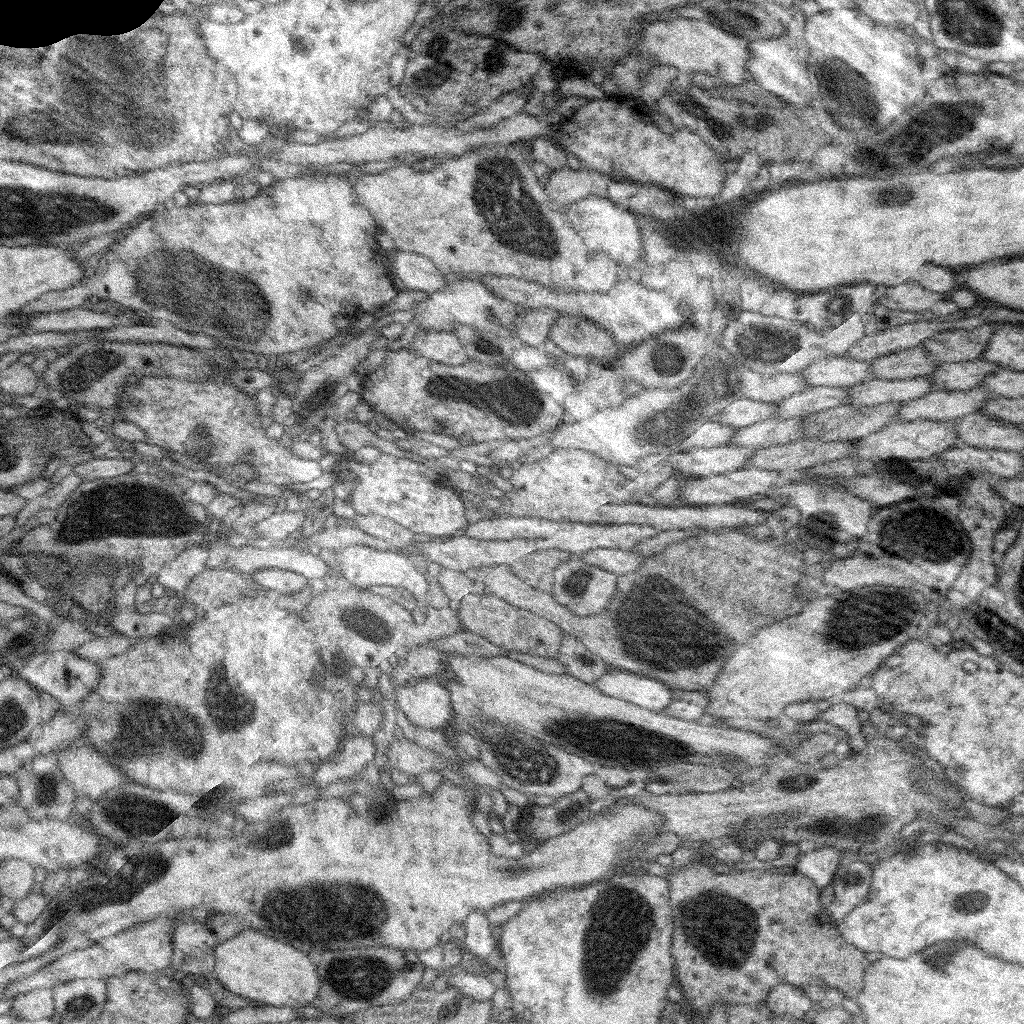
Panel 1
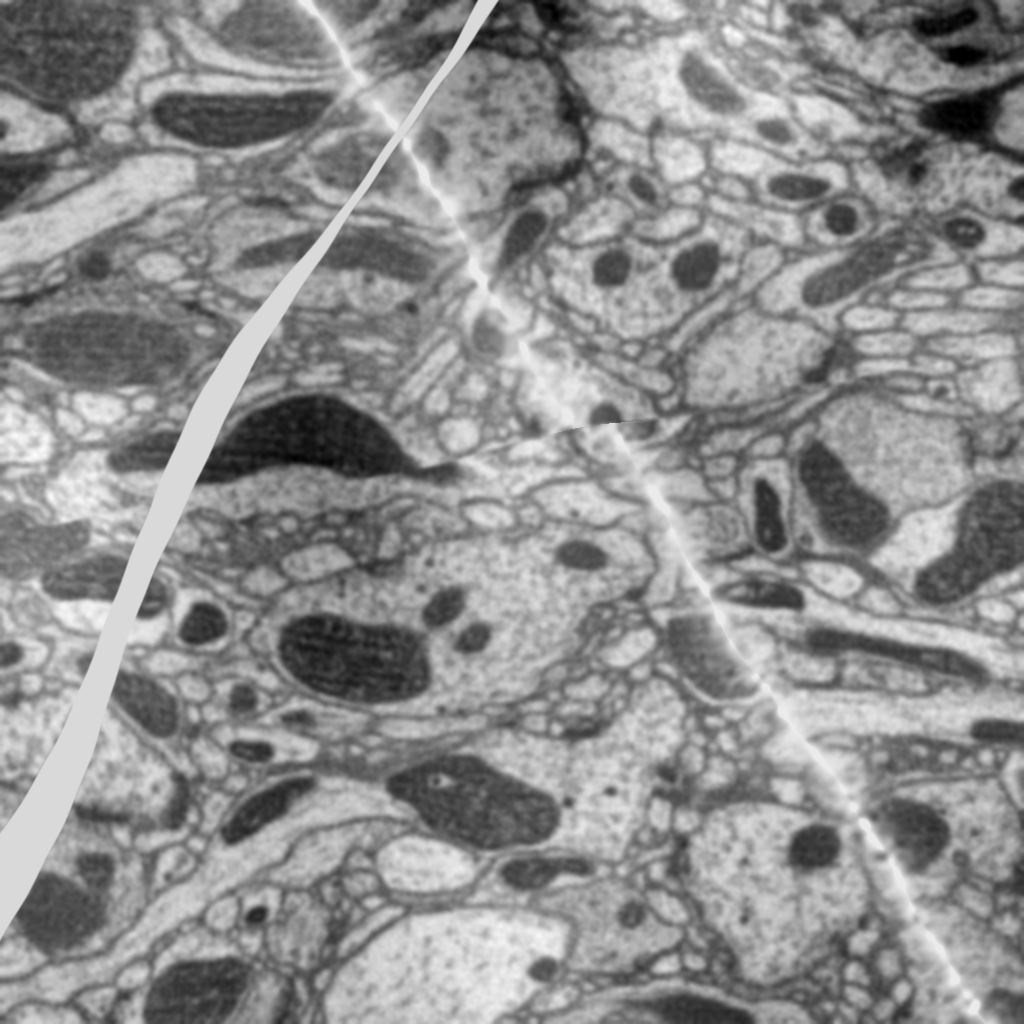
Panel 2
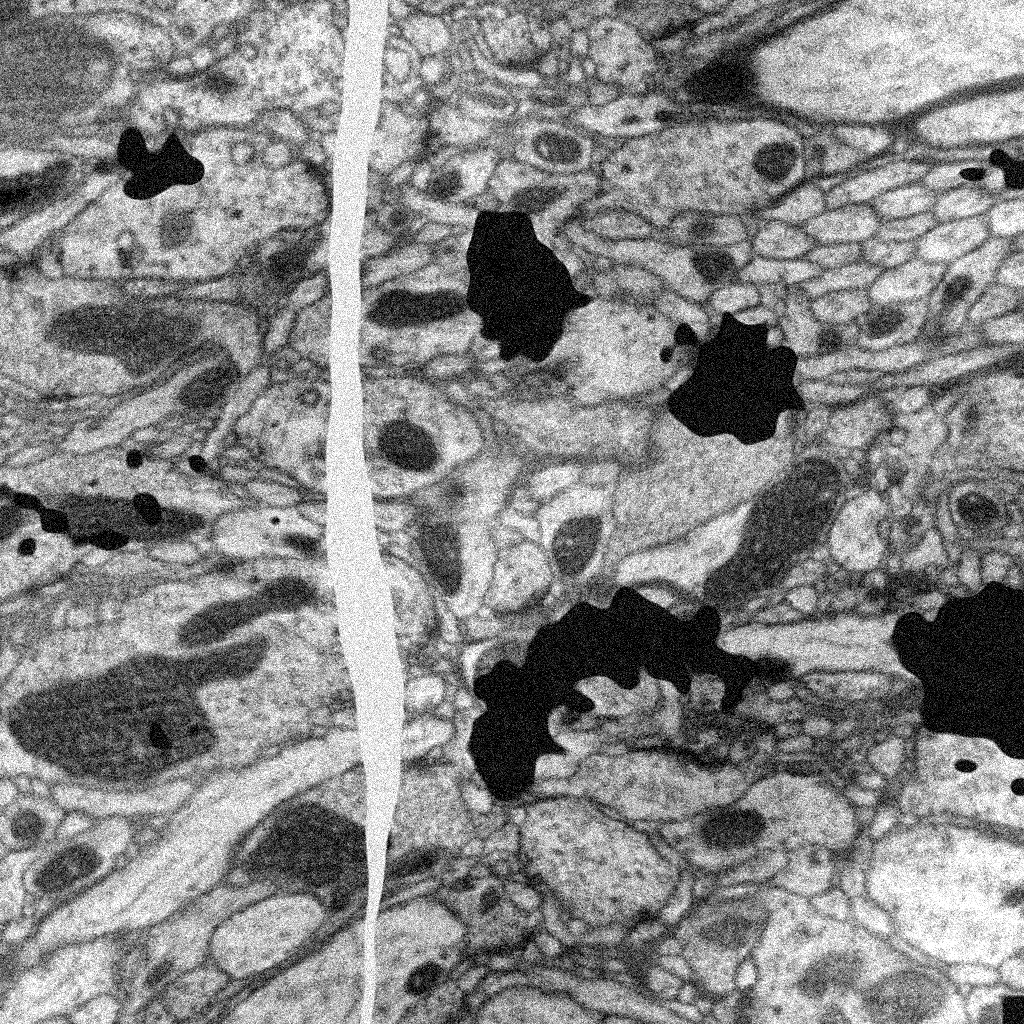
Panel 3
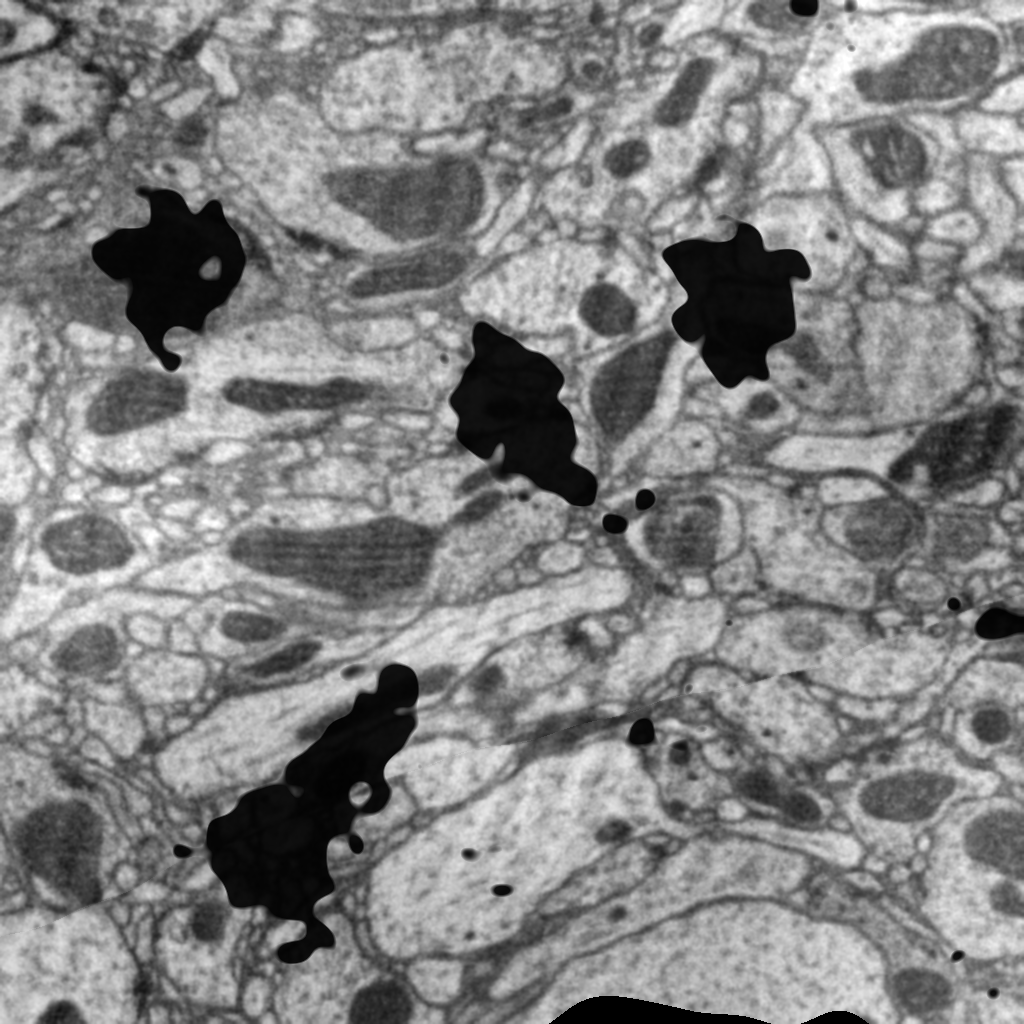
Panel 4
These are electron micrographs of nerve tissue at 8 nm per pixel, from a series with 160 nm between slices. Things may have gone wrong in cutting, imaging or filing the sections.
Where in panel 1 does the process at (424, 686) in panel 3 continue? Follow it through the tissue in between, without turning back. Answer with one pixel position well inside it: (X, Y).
(432, 705)

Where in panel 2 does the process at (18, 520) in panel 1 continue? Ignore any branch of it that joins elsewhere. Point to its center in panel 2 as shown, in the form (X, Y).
(268, 385)

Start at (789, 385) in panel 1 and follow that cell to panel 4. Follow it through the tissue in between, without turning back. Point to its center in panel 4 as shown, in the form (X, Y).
(996, 135)

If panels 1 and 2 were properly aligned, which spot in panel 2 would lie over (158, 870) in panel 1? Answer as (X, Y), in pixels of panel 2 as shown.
(319, 787)

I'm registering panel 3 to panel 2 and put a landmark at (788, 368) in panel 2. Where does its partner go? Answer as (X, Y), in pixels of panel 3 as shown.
(645, 356)

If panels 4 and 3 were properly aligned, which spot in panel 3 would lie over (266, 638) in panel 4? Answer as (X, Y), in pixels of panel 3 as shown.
(60, 836)

